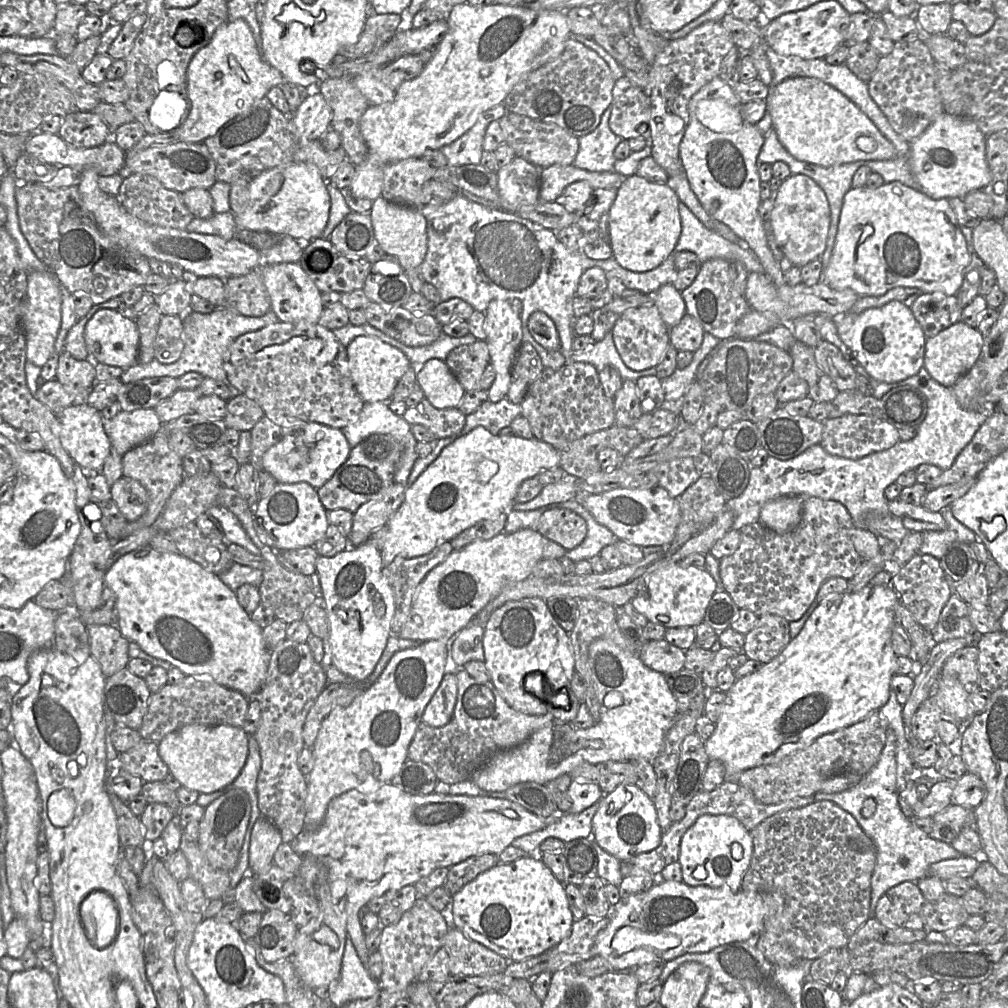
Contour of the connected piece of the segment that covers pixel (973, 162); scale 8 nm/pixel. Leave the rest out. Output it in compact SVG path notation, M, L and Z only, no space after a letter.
M943 112L915 140L910 142L909 167L928 197L963 198L974 190L982 190L991 181L986 158L987 136L969 117L958 117Z

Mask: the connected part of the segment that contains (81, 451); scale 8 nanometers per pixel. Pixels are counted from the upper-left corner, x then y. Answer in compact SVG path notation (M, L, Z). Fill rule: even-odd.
M88 403L65 408L57 414L61 423L60 441L73 460L87 473L101 473L105 459L111 452L106 422L100 411Z

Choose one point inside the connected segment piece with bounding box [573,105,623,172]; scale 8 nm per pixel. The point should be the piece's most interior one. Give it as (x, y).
(596, 149)

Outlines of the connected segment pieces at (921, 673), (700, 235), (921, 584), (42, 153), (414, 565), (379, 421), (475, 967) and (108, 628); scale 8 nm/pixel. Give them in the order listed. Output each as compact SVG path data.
M975 631L975 634L970 637L954 638L939 644L933 644L927 661L922 665L916 665L913 675L914 687L909 699L903 705L902 712L905 735L909 745L909 756L911 759L912 749L914 749L919 742L923 742L916 739L912 732L912 718L914 714L923 701L933 694L936 681L941 675L945 661L956 651L967 646L975 645L978 636L980 635Z
M681 201L678 207L681 234L675 251L691 251L701 263L720 258L729 263L741 262L748 272L764 272L757 255L745 245L732 243L707 228Z
M915 554L903 567L891 571L891 586L897 592L899 601L910 611L927 635L931 637L940 614L952 595L940 560L928 554Z
M38 131L24 145L29 153L49 164L71 167L78 171L95 168L99 176L112 176L124 166L126 152L113 140L93 148L76 148L65 142L58 134Z
M450 542L437 546L432 552L415 557L401 556L382 568L394 593L395 611L391 622L391 635L398 635L408 620L416 588L426 575L454 551Z
M388 402L365 403L358 418L342 430L352 448L373 434L390 434L400 441L403 452L394 474L394 482L407 485L419 457L416 451L418 441L412 433L411 424L403 416L394 414Z
M453 926L448 929L442 948L448 954L448 968L453 976L490 976L504 971L510 963Z
M88 625L89 650L108 678L127 667L129 640L116 625Z

